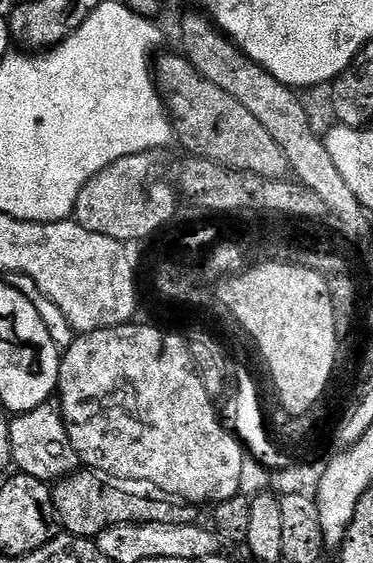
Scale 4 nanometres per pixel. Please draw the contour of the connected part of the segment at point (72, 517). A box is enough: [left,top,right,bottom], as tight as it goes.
[52,469,198,540]

